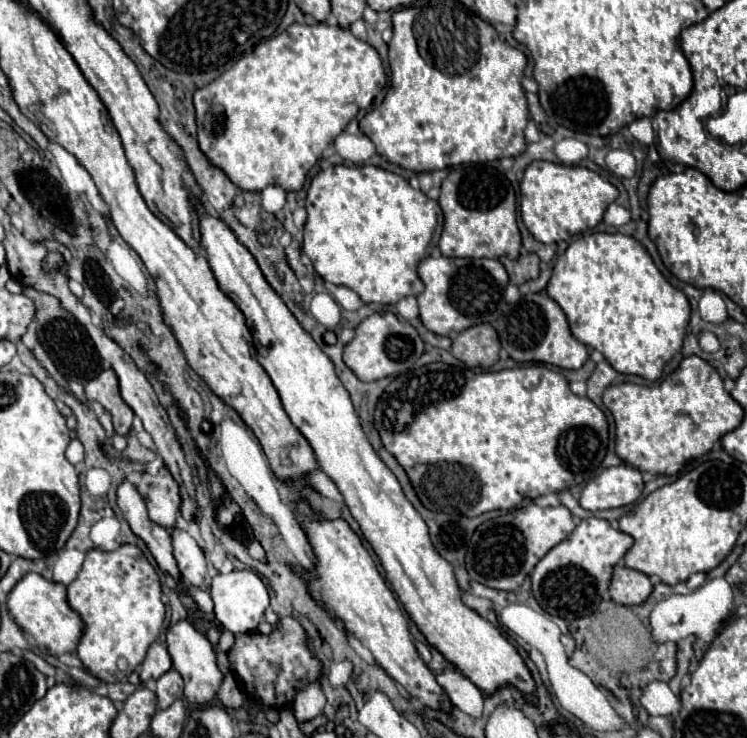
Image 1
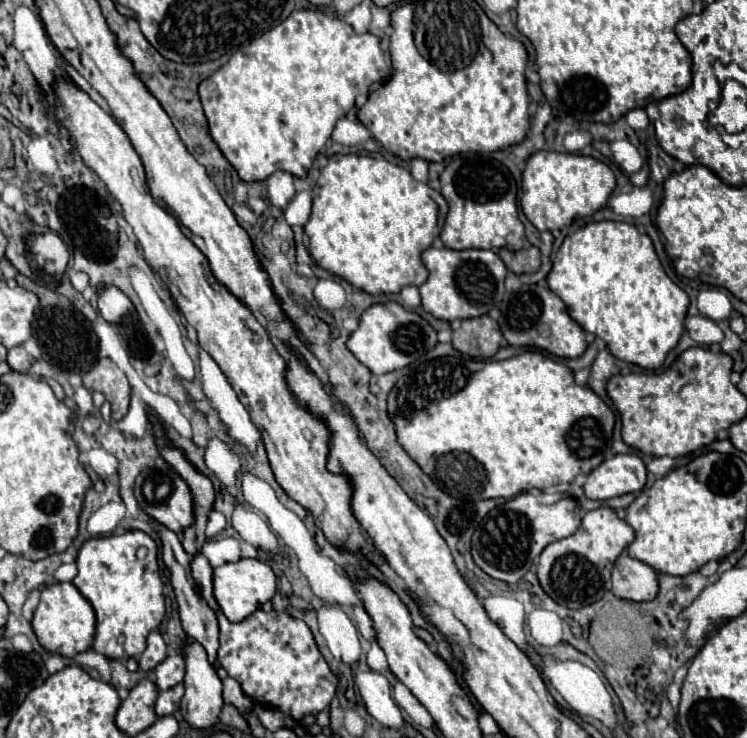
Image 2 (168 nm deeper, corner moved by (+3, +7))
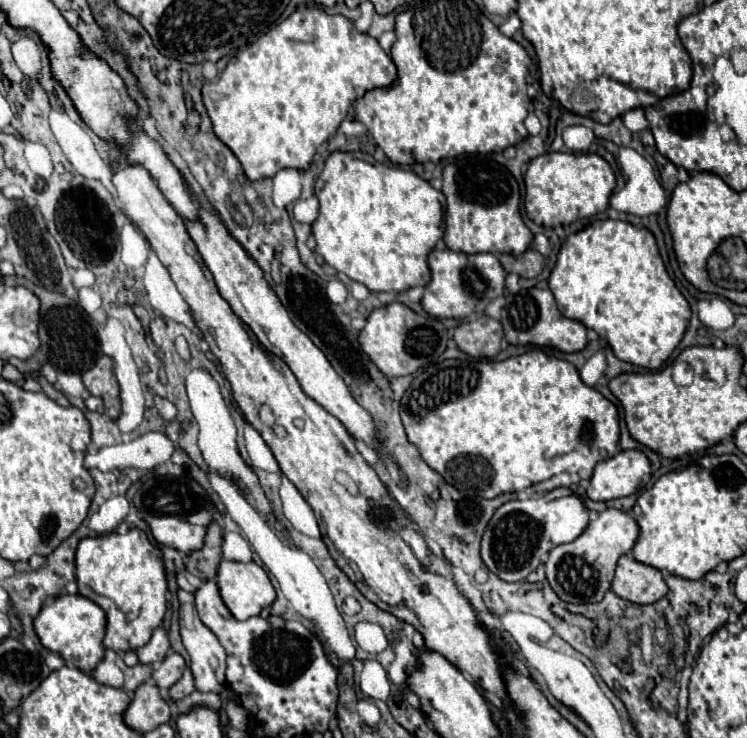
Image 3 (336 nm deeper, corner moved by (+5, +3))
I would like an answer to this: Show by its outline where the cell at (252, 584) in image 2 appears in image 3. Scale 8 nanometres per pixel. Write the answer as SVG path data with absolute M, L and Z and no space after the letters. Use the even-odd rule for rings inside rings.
M222 560L220 566L218 566L216 578L218 578L220 596L222 596L226 608L232 612L232 616L236 620L248 620L252 616L258 616L262 612L262 608L268 608L276 598L276 592L274 592L272 584L270 584L268 574L256 562L242 564L242 562L226 562L226 560Z

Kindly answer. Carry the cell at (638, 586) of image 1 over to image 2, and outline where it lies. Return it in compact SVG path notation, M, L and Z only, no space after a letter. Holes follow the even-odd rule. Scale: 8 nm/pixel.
M622 554L612 568L612 592L618 598L646 602L654 600L658 594L656 570L648 564Z

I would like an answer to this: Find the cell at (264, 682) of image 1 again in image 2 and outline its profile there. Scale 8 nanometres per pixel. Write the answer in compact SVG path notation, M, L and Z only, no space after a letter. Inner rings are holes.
M196 554L192 558L192 578L208 606L218 616L218 662L228 672L228 676L232 676L242 686L242 692L252 698L252 702L276 708L296 722L302 722L308 714L316 716L330 706L338 680L320 654L304 620L298 620L286 612L258 610L258 624L234 624L220 612L220 606L212 594L212 566L204 554Z

